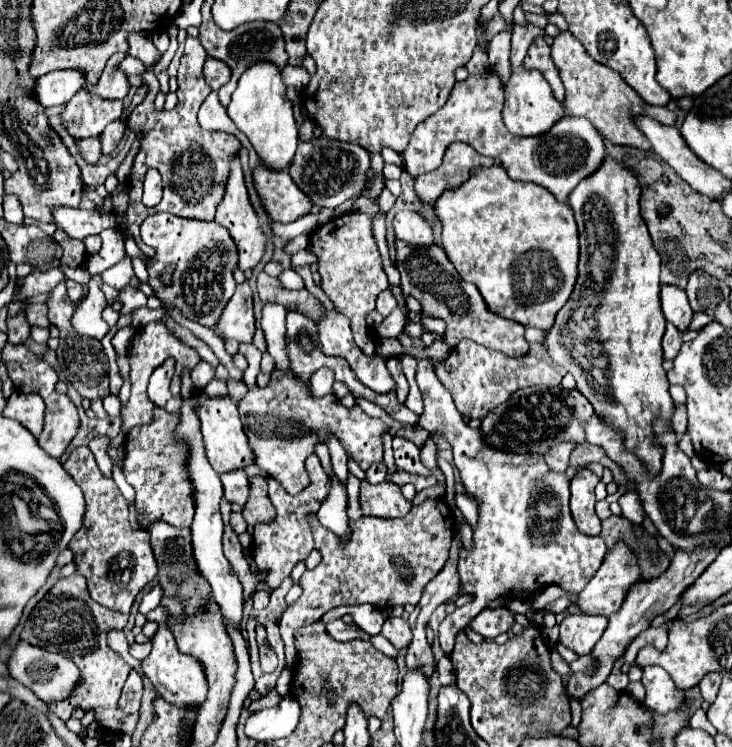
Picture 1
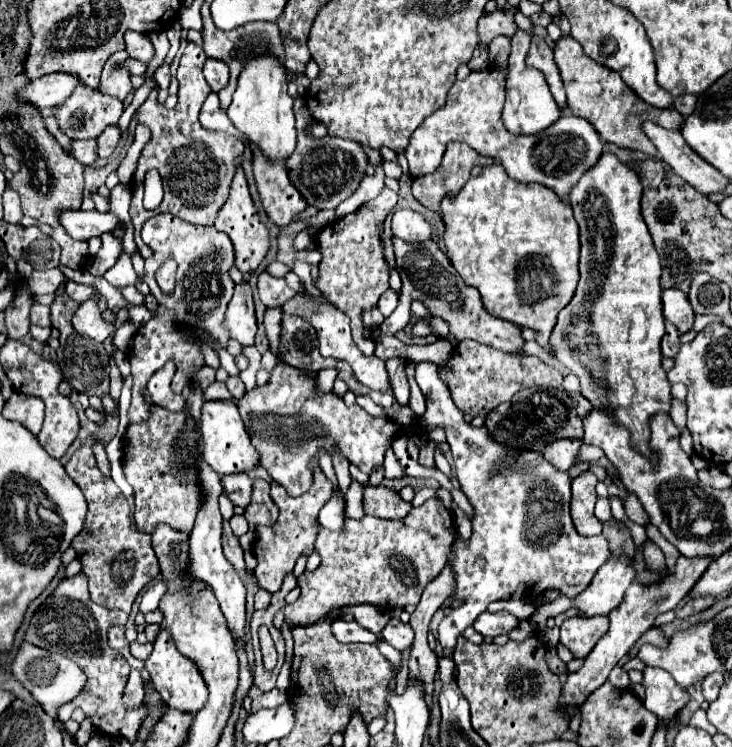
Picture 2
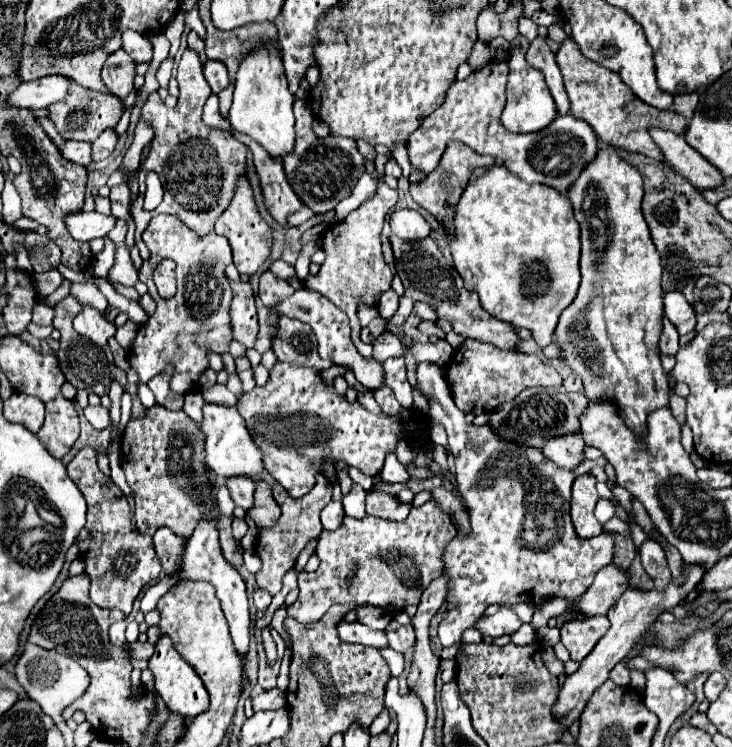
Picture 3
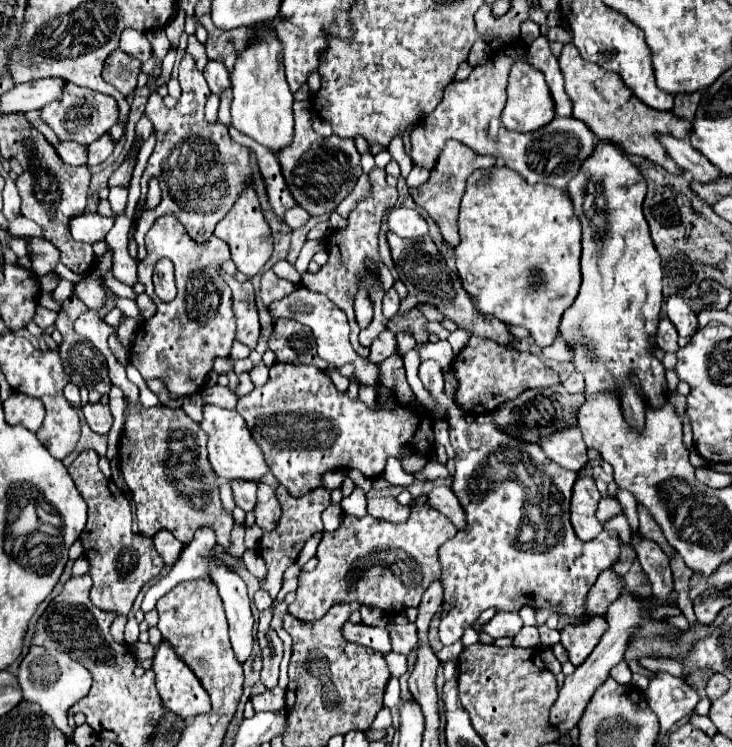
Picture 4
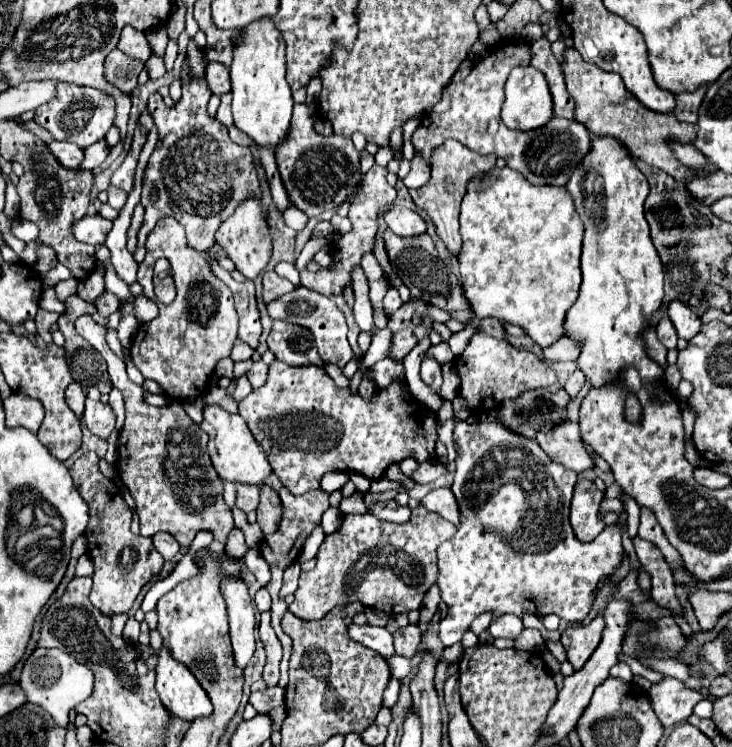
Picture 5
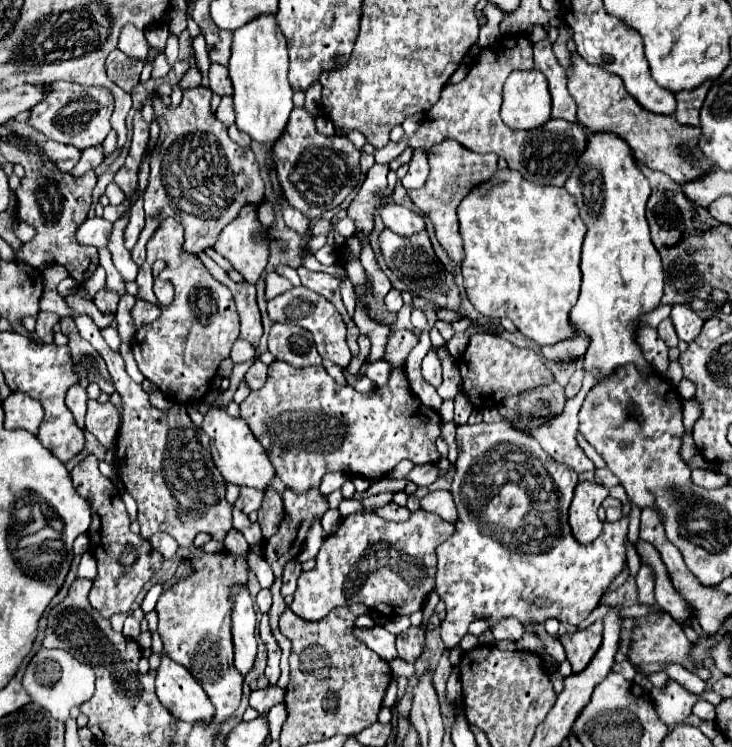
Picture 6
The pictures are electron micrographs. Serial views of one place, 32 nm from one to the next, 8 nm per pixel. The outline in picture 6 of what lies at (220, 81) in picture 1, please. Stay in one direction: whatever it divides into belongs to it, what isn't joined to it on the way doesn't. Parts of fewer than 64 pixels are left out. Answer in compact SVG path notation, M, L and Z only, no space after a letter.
M212 64L210 66L210 72L208 72L208 78L210 78L210 90L212 92L216 92L220 96L232 96L234 94L226 66Z

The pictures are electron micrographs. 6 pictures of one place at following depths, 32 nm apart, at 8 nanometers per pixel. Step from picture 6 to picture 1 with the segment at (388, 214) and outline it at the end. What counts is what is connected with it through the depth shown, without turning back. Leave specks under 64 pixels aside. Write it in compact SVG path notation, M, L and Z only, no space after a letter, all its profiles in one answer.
M402 210L394 216L394 234L396 238L408 244L432 244L432 228L430 224L412 210Z

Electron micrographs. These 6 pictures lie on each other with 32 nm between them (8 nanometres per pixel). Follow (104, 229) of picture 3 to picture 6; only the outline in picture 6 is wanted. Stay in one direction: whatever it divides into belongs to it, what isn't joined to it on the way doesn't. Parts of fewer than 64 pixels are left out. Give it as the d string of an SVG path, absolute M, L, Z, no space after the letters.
M88 218L82 226L80 232L76 234L78 240L86 246L96 246L96 248L108 248L108 240L112 234L112 224L104 218Z

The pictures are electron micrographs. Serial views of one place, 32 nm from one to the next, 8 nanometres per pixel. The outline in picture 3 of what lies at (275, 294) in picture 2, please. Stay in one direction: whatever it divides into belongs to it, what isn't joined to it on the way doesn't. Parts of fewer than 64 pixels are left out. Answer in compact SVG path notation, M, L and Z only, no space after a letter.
M264 272L260 276L260 300L264 306L272 308L274 304L284 300L292 292L294 292L294 288L286 280L276 278L272 272Z

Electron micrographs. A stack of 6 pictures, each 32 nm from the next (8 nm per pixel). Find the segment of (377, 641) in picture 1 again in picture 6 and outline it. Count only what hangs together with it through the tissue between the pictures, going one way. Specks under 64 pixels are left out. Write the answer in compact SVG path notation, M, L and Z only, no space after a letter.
M398 657L389 662L389 666L391 669L391 674L394 677L410 677L415 672L415 668L412 664Z

